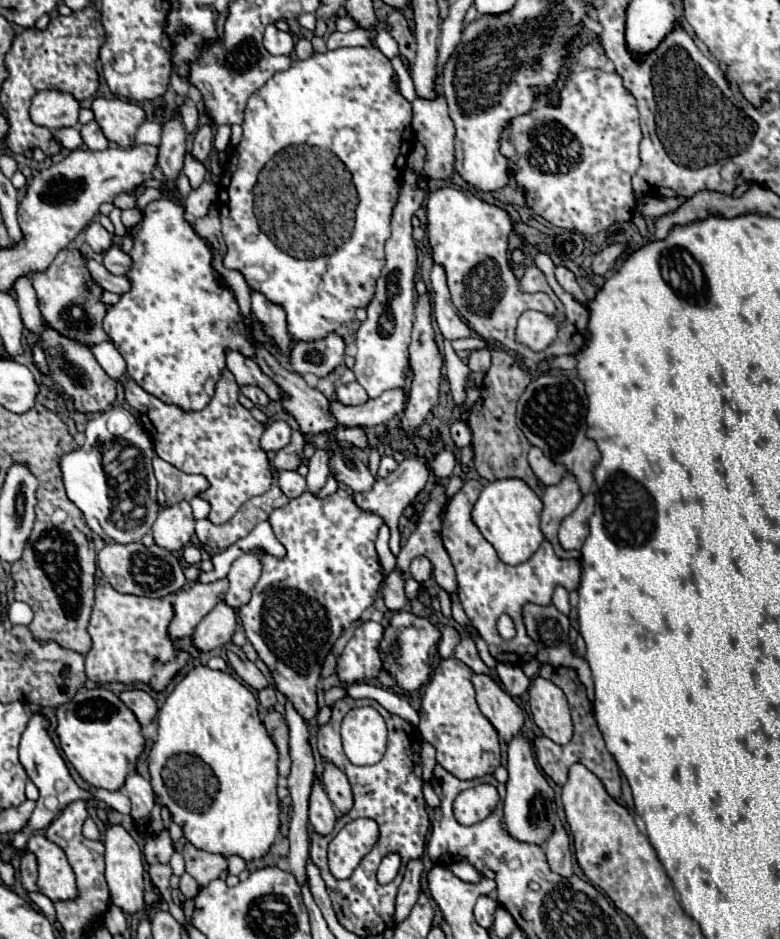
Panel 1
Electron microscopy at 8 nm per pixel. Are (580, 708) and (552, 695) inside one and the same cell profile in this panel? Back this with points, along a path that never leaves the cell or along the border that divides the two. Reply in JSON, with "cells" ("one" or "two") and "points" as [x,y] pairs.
{"cells":"two","points":[[565,745],[571,741],[574,734],[571,709],[563,690],[556,684],[553,684],[553,681],[550,679]]}

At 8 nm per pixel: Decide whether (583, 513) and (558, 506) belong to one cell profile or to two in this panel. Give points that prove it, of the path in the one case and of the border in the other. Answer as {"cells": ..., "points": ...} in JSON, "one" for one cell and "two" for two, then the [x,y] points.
{"cells":"two","points":[[580,551],[563,550],[558,539],[558,531],[561,527],[561,522],[576,510],[583,496]]}

